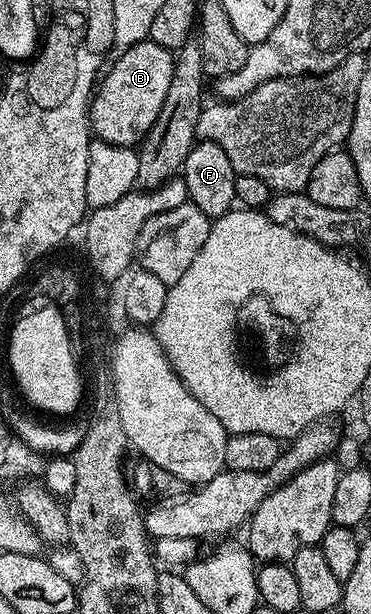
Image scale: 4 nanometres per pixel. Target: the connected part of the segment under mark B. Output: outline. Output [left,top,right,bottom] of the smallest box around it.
[88,39,174,147]

